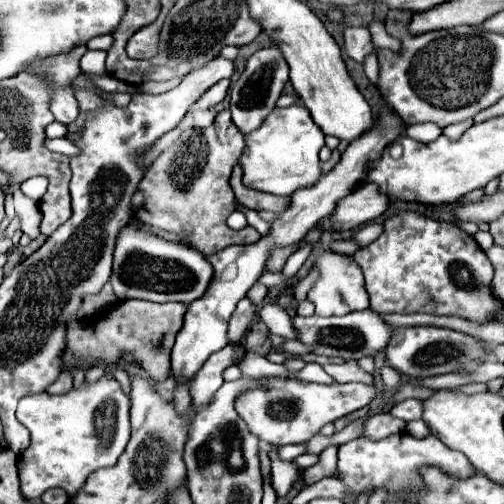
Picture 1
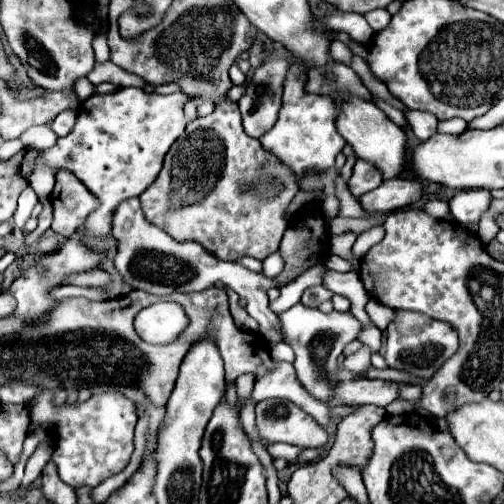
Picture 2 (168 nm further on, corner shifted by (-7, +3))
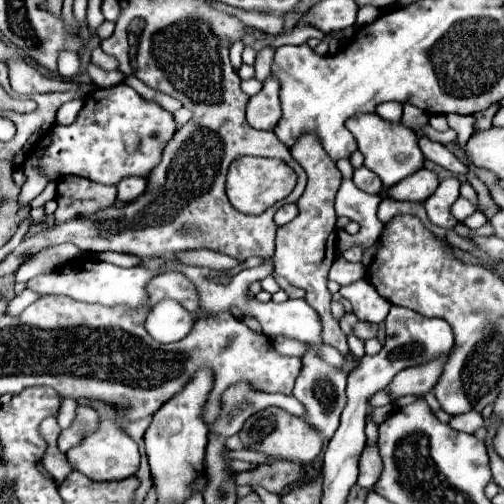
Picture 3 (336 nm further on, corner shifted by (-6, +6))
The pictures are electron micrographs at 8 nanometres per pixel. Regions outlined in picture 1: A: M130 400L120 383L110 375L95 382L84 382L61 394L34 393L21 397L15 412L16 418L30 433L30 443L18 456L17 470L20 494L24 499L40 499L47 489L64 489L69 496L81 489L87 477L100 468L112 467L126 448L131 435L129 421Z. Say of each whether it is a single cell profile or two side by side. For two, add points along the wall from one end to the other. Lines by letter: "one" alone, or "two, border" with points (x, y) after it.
A: one

